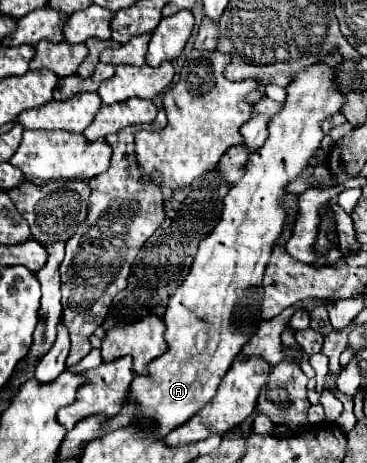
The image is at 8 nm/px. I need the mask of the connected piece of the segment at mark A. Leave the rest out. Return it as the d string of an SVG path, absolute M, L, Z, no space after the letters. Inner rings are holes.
M330 53L326 59L298 71L286 87L286 99L282 109L268 121L268 137L264 145L248 157L244 167L244 177L228 191L224 197L224 211L218 225L212 233L200 243L192 269L184 283L174 291L170 297L164 323L166 323L166 343L170 349L154 359L148 365L148 375L134 375L128 405L136 405L136 417L150 417L156 421L154 433L164 437L184 421L188 421L194 413L198 413L214 395L216 389L230 369L236 355L242 351L244 343L248 343L250 335L254 333L260 317L260 301L264 297L262 289L262 275L272 255L272 245L280 237L284 229L284 209L280 207L282 197L286 195L286 185L300 177L306 169L308 161L312 159L314 151L320 147L324 137L320 129L320 121L332 117L344 105L344 95L336 89L334 71L342 63L340 53Z

